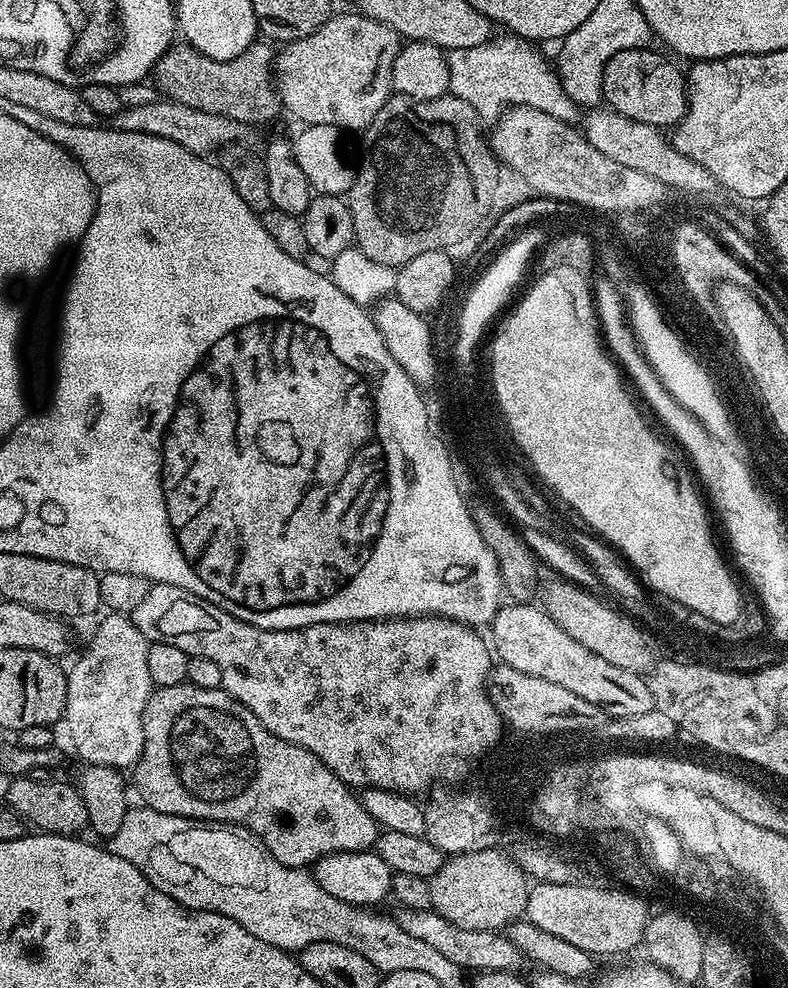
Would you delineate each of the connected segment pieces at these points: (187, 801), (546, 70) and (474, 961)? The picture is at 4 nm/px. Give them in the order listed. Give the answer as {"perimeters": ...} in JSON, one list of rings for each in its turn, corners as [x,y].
{"perimeters":[[[[185,682],[178,686],[156,688],[152,693],[152,697],[146,702],[146,710],[144,711],[144,749],[134,765],[135,772],[136,788],[140,791],[141,798],[144,799],[141,801],[147,807],[159,812],[165,812],[171,816],[186,816],[193,822],[223,822],[228,826],[239,826],[255,836],[287,868],[300,868],[303,865],[304,856],[309,862],[312,862],[331,851],[362,852],[371,849],[375,845],[378,835],[378,826],[370,818],[370,814],[366,814],[366,810],[360,805],[357,793],[349,785],[341,782],[317,756],[310,754],[310,750],[270,734],[270,730],[262,727],[258,722],[258,718],[254,718],[254,714],[249,708],[242,706],[242,702],[235,700],[223,688],[204,688],[200,684],[191,682]]],[[[504,34],[501,40],[493,38],[482,46],[451,50],[447,53],[450,70],[448,92],[470,102],[485,121],[495,121],[505,108],[521,104],[542,110],[564,124],[575,125],[581,119],[581,107],[572,101],[566,90],[562,90],[560,78],[550,60],[536,48],[539,47],[521,37]]],[[[404,906],[400,913],[395,913],[394,919],[406,934],[426,942],[432,949],[438,950],[445,958],[450,958],[460,969],[477,972],[510,972],[519,969],[522,962],[521,952],[507,935],[499,931],[466,930],[466,926],[454,926],[454,922],[446,922],[442,914],[432,911],[428,906]]]]}

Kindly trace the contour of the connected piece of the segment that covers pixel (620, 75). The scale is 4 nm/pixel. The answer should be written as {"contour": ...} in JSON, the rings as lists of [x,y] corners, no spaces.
{"contour":[[[645,46],[614,54],[604,68],[600,91],[603,103],[618,115],[668,130],[684,117],[688,109],[686,76],[663,56],[663,51],[651,52],[650,49]]]}

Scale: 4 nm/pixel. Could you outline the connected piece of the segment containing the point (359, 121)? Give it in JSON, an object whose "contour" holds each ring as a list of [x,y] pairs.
{"contour":[[[348,10],[345,16],[333,15],[314,34],[301,40],[283,45],[274,60],[274,74],[285,113],[289,112],[301,125],[332,124],[335,128],[363,130],[370,126],[374,114],[393,95],[392,71],[394,58],[398,58],[402,47],[402,37],[390,26],[368,16],[361,16],[355,10]]]}

